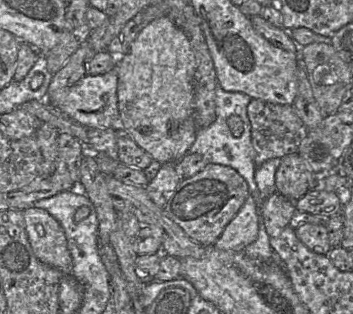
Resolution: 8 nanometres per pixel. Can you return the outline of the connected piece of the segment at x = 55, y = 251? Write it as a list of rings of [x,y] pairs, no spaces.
[[[38,207],[23,211],[27,237],[38,260],[61,270],[65,275],[72,274],[73,260],[60,223],[46,210]]]

